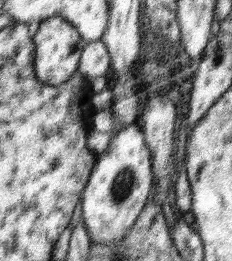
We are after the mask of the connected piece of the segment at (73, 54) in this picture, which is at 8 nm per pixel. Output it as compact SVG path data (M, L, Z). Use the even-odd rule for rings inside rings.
M62 17L46 18L33 27L31 41L35 46L33 67L36 78L53 87L62 87L78 74L79 60L87 42L80 36L79 29Z

